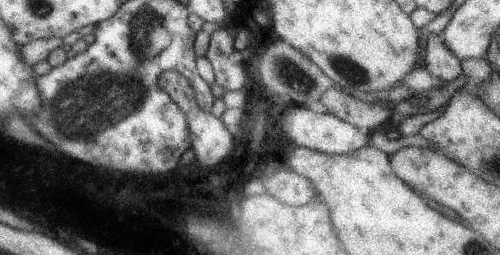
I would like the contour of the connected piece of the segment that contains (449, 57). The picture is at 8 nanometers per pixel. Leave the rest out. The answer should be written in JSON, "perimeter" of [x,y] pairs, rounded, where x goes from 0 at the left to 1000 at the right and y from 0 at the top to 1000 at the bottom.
{"perimeter":[[[886,125],[858,133],[852,192],[850,263],[860,290],[882,314],[882,329],[892,337],[924,290],[922,239],[894,188]]]}

